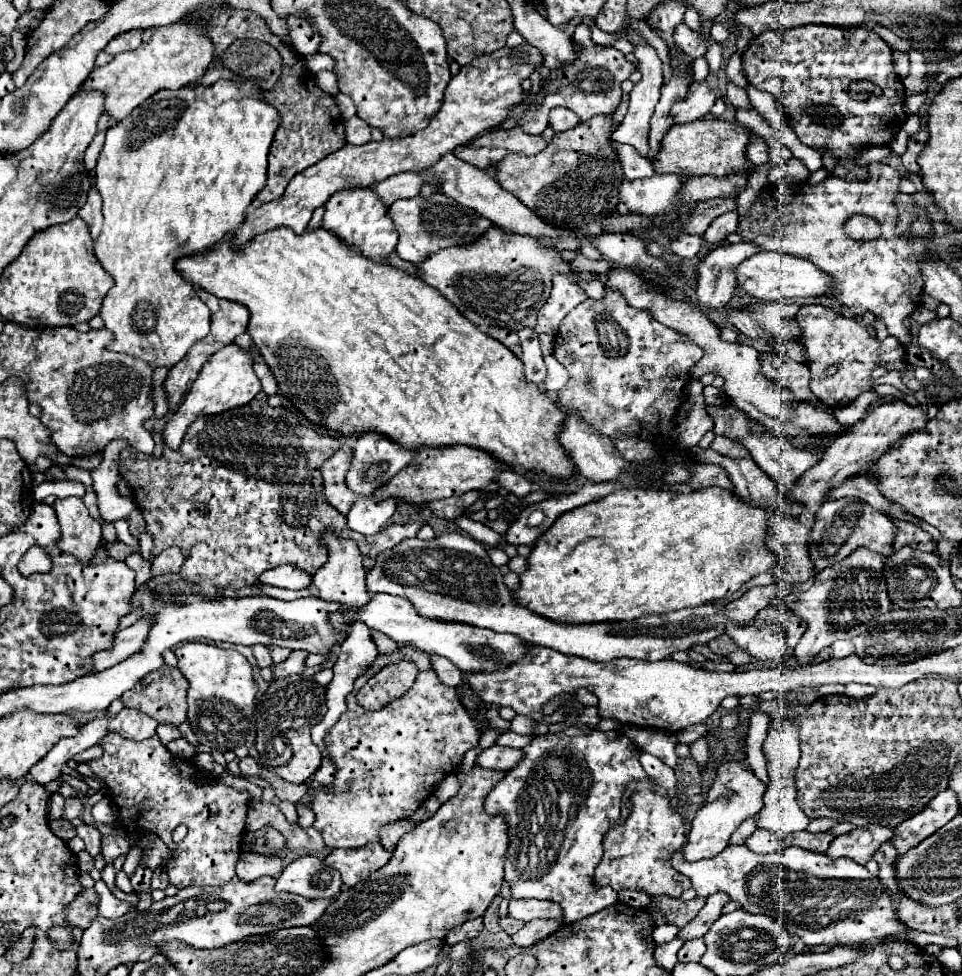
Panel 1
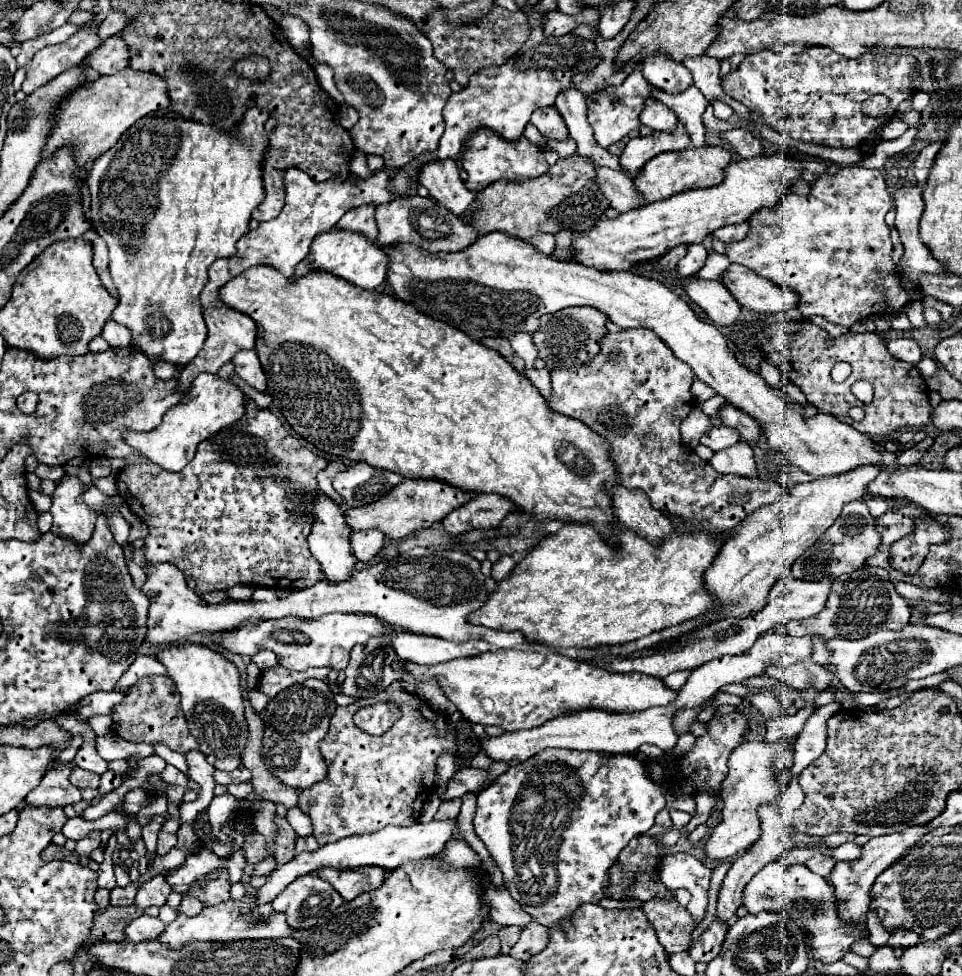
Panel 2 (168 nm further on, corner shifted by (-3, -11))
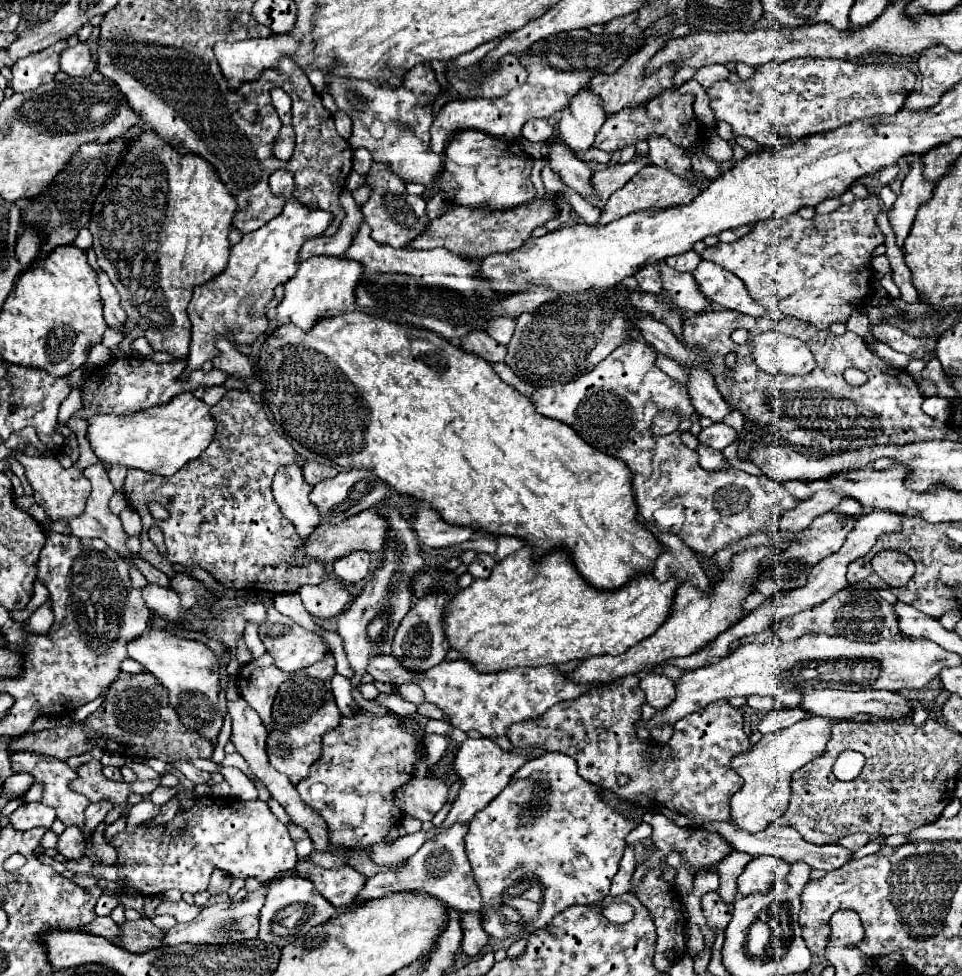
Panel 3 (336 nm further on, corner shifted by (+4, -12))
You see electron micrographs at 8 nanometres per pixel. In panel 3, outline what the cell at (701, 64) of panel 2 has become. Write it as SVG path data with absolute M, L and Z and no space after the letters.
M705 65L695 73L693 79L697 79L703 85L703 89L707 91L711 87L711 83L723 81L723 79L727 79L727 75L729 75L729 71L725 65Z

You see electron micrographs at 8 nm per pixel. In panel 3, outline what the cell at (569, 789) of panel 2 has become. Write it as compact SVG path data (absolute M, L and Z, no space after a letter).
M545 753L525 763L505 791L501 791L489 807L477 811L469 823L465 851L485 899L481 925L491 937L523 937L539 927L547 927L555 915L571 905L597 905L607 897L611 879L619 869L625 837L641 823L645 809L629 799L619 799L621 809L631 809L631 813L625 815L601 793L601 787L579 777L575 759L565 753Z

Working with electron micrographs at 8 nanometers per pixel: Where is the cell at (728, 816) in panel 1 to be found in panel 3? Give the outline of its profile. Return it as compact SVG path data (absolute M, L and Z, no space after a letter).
M809 717L787 729L779 729L771 735L765 735L757 745L749 751L733 757L731 767L743 777L743 787L731 797L731 823L747 833L759 833L773 821L779 819L789 806L791 797L791 775L813 757L825 751L825 743L829 741L829 731L835 721Z

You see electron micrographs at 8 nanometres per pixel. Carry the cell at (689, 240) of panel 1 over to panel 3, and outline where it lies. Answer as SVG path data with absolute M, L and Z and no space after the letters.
M693 249L689 253L681 253L681 255L673 255L673 257L665 259L665 263L671 269L675 269L675 271L689 271L689 273L695 271L695 267L699 265L699 261L701 261L701 257Z

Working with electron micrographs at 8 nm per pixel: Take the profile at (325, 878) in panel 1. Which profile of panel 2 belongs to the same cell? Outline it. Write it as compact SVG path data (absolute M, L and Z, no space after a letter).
M316 874L296 878L284 892L272 900L276 912L284 912L288 926L296 930L306 930L314 926L324 914L336 910L344 900L340 894Z

